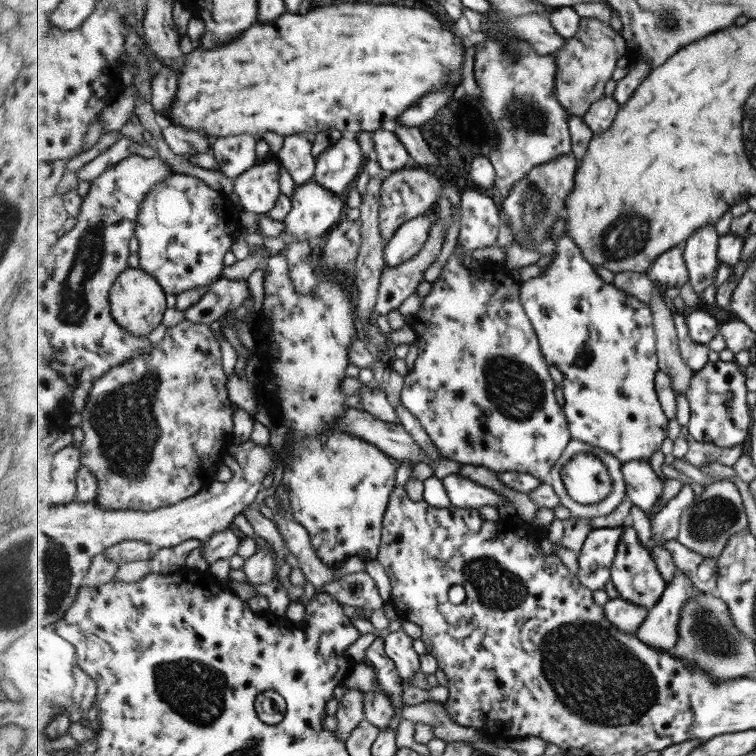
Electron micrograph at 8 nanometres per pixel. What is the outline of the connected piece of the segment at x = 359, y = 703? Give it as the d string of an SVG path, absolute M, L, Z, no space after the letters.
M347 689L341 695L341 702L336 714L338 739L346 742L352 730L365 719L365 692L358 689Z

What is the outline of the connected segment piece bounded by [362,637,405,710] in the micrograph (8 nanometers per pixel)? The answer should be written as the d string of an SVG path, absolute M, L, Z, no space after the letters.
M378 638L367 650L362 662L370 664L374 668L379 688L392 700L395 710L404 708L402 680L397 670L396 662L386 654L386 638Z

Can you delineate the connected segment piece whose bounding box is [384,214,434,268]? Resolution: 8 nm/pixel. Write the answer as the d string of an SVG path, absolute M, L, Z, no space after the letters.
M424 214L402 224L384 248L386 268L399 266L416 257L428 241L433 225L434 222L431 222L429 216Z

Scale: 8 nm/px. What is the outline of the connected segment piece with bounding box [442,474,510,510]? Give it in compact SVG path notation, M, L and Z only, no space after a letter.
M460 474L446 476L443 480L453 506L457 508L481 509L483 506L499 508L501 503L510 502L505 495L485 485L462 477Z

